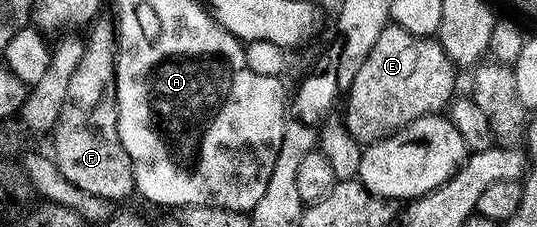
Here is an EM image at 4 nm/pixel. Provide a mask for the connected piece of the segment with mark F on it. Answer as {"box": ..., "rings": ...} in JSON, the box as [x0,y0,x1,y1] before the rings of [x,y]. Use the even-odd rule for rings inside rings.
{"box":[53,17,135,201],"rings":[[[102,17],[89,28],[90,36],[85,36],[86,48],[80,57],[80,65],[76,73],[72,73],[72,81],[68,81],[68,93],[62,100],[62,112],[58,114],[58,126],[53,128],[54,164],[76,185],[76,189],[84,189],[96,197],[104,197],[111,201],[126,199],[135,194],[134,166],[124,149],[118,132],[118,98],[116,97],[116,77],[114,76],[114,53],[116,50],[116,36],[114,25],[109,18]]]}

